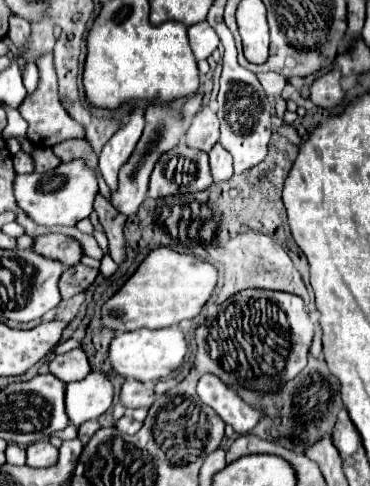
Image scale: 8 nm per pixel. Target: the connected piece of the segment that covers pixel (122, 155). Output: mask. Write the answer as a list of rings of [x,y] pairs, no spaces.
[[[131,108],[127,124],[121,126],[119,132],[109,138],[109,142],[105,142],[99,154],[99,172],[111,190],[117,188],[117,172],[135,150],[135,144],[143,132],[143,124],[143,108]]]

